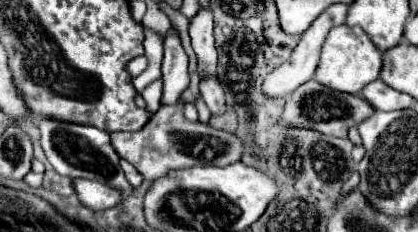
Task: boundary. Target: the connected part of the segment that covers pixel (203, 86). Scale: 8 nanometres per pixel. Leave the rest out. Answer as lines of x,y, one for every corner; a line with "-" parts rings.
202,78
200,80
200,96
204,98
204,102
206,102
206,106
210,108
212,114
226,112
224,88
218,82
218,78

